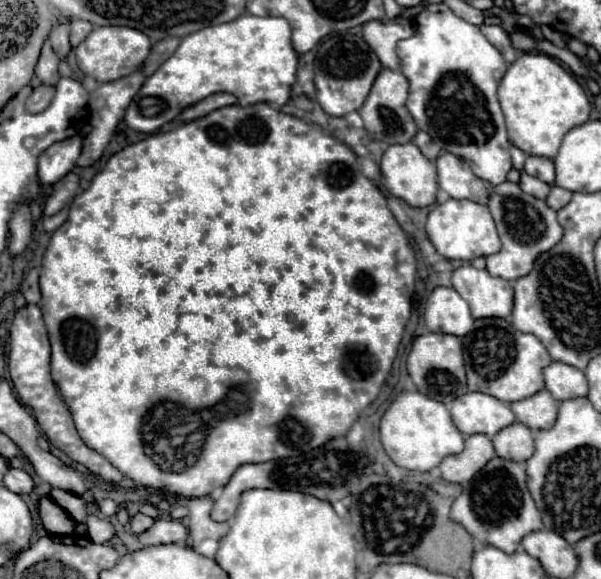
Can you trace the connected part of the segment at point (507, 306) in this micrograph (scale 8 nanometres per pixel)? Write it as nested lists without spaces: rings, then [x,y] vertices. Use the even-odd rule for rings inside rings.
[[[463,266],[453,272],[453,288],[469,300],[473,318],[509,318],[513,310],[513,282],[491,276],[487,270]]]

